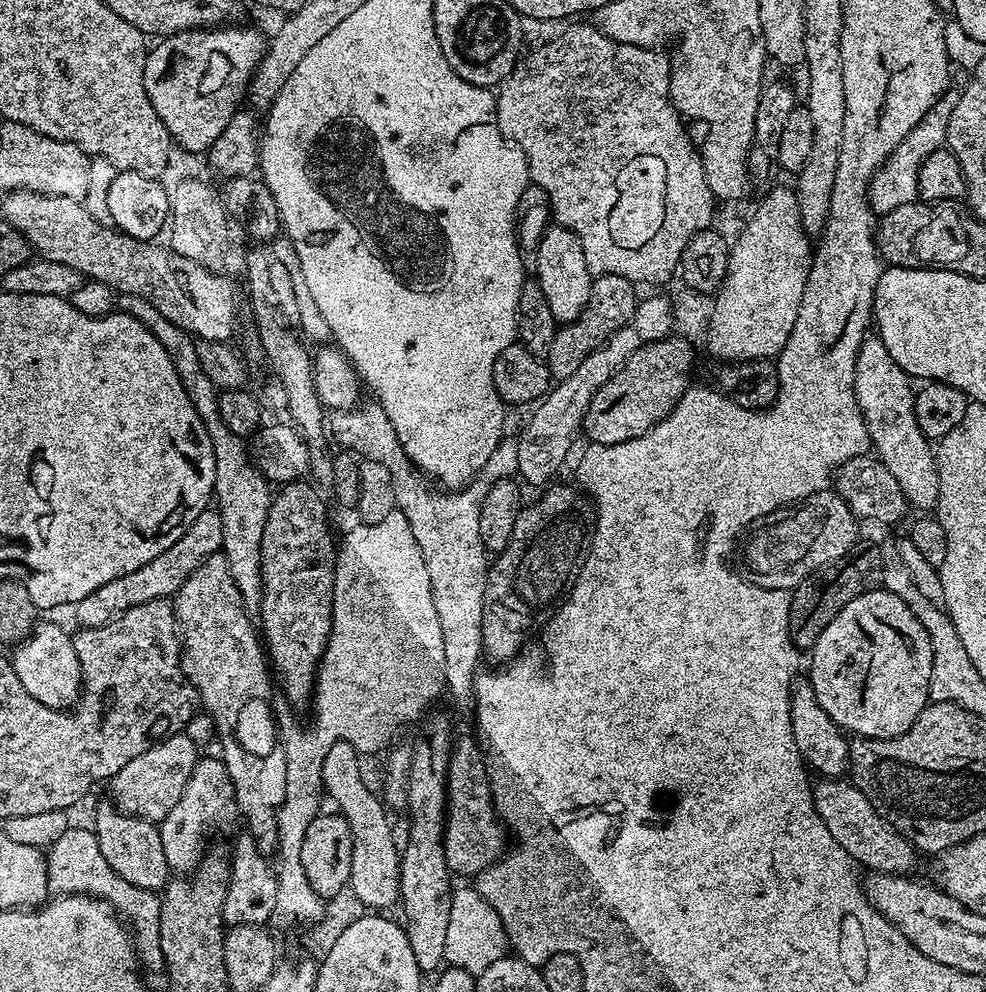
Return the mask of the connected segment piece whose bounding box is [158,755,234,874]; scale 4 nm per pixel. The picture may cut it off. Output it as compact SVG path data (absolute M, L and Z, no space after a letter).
M208 756L205 760L204 757L197 759L194 770L186 782L186 788L182 790L182 796L174 805L174 810L170 810L170 814L166 814L166 818L158 824L162 851L166 854L169 869L176 874L195 872L209 847L208 831L211 830L212 823L227 810L228 804L230 808L234 800L232 779L224 761L213 756Z

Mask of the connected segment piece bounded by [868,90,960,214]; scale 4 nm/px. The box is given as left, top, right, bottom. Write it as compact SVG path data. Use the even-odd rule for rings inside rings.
M949 90L922 114L922 122L902 138L902 142L886 158L886 162L872 176L872 184L868 188L868 202L872 205L873 212L883 214L890 210L898 210L898 206L906 206L917 199L918 170L922 170L922 162L934 154L934 150L945 147L950 126L950 114L954 114L954 106L958 106L960 92Z

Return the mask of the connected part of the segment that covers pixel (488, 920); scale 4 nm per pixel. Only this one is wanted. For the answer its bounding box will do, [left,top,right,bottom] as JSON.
[445,887,509,976]

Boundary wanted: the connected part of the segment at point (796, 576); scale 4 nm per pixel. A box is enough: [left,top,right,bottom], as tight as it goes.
[748,490,858,590]

